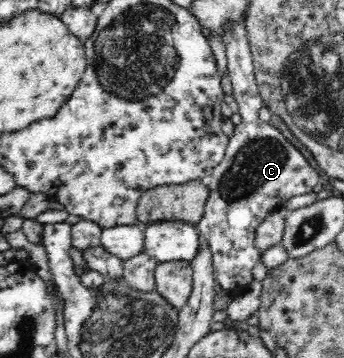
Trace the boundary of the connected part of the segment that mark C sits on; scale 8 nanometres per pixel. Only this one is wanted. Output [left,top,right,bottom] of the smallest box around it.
[198,23,319,295]

